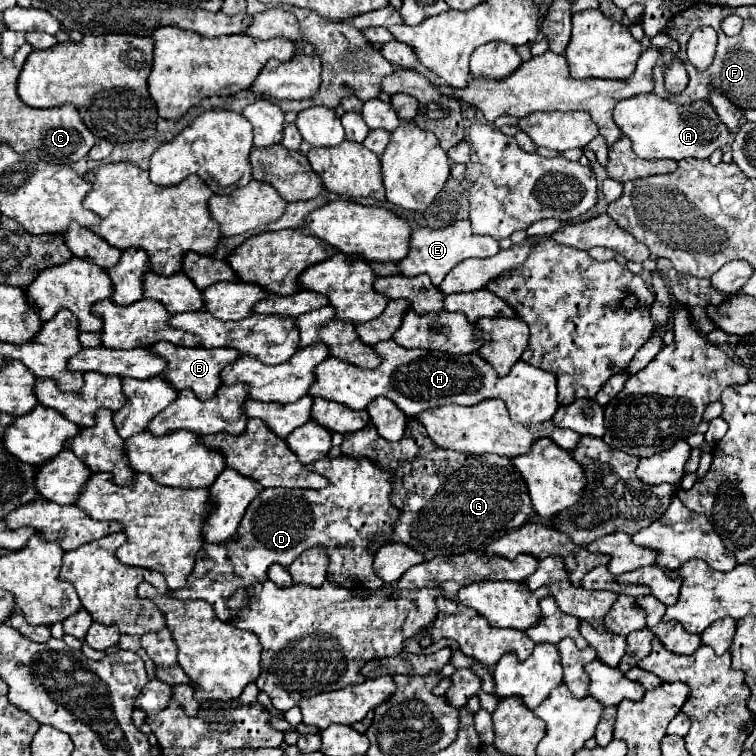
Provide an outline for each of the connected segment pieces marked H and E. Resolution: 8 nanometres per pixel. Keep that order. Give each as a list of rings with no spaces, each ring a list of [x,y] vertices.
[[[385,340],[375,348],[383,358],[381,366],[375,370],[363,370],[345,360],[329,356],[315,370],[317,380],[309,394],[341,402],[353,410],[365,410],[377,396],[385,396],[411,418],[423,410],[445,404],[475,406],[485,398],[501,398],[509,408],[511,420],[523,426],[551,420],[559,408],[555,376],[523,360],[519,360],[511,372],[501,378],[479,354],[449,354],[441,350],[403,348],[395,340]]]
[[[459,220],[457,224],[451,224],[447,228],[417,228],[411,234],[411,250],[409,254],[399,262],[403,276],[419,276],[427,274],[435,286],[439,286],[445,276],[463,260],[467,258],[487,258],[495,256],[499,252],[499,242],[491,236],[479,236],[473,234],[469,220]]]

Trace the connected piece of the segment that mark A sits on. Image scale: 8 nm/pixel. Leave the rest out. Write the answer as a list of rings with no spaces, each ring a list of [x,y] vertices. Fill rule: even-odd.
[[[641,94],[615,104],[613,120],[621,132],[631,140],[633,152],[645,160],[683,160],[709,158],[713,150],[723,148],[729,138],[727,126],[719,120],[709,100],[695,100],[691,104],[675,104],[657,94]]]

